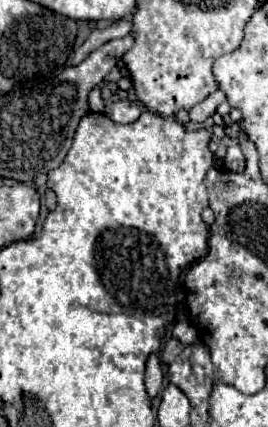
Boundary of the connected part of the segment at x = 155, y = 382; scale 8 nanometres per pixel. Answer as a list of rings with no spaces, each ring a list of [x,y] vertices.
[[[151,354],[147,358],[147,372],[145,372],[145,388],[147,388],[147,394],[151,398],[155,398],[155,392],[161,390],[161,382],[163,382],[161,362],[159,362],[157,354]]]

